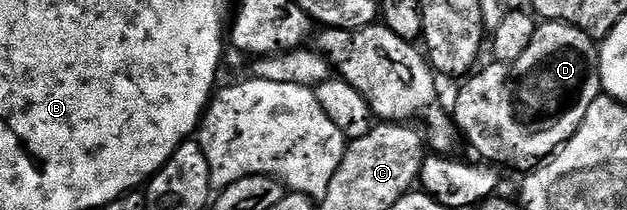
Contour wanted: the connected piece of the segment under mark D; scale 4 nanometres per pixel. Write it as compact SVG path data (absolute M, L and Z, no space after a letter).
M542 22L531 45L516 61L490 64L462 82L466 83L451 114L464 142L466 139L482 160L514 167L520 173L528 173L556 155L583 125L591 101L603 94L598 44L570 23Z

